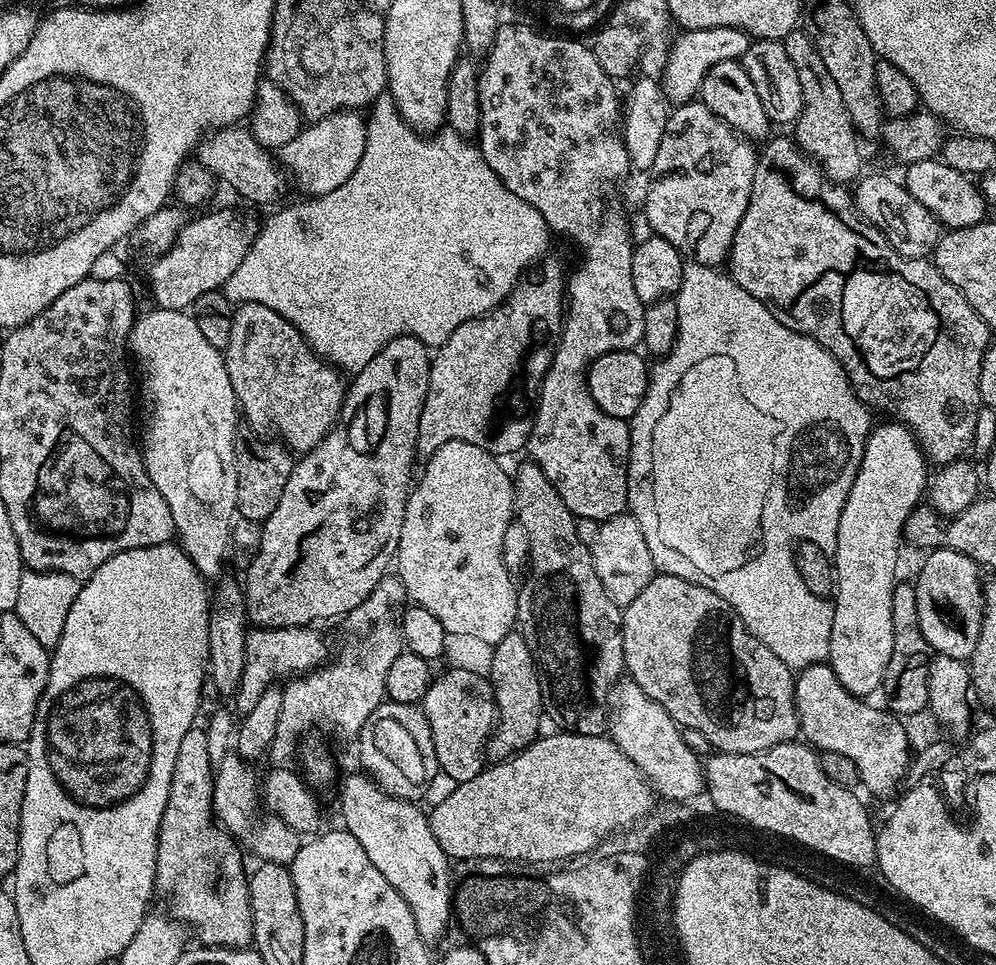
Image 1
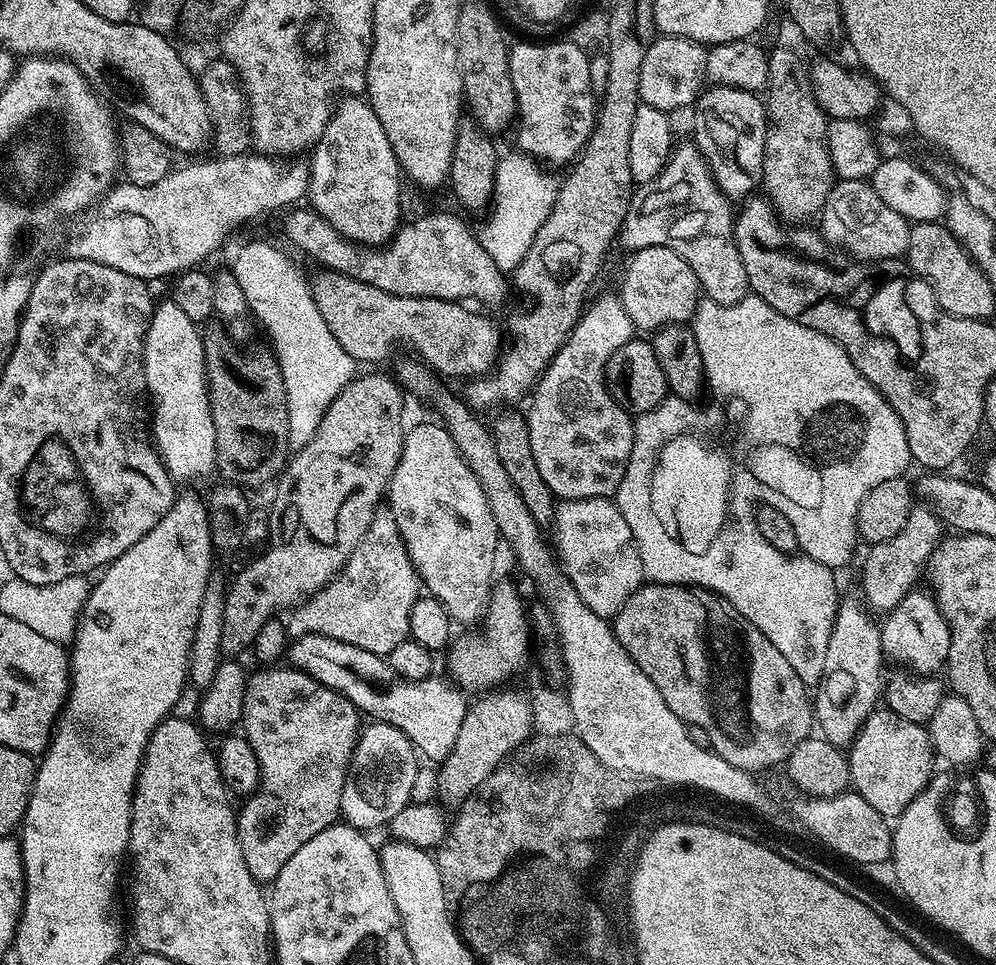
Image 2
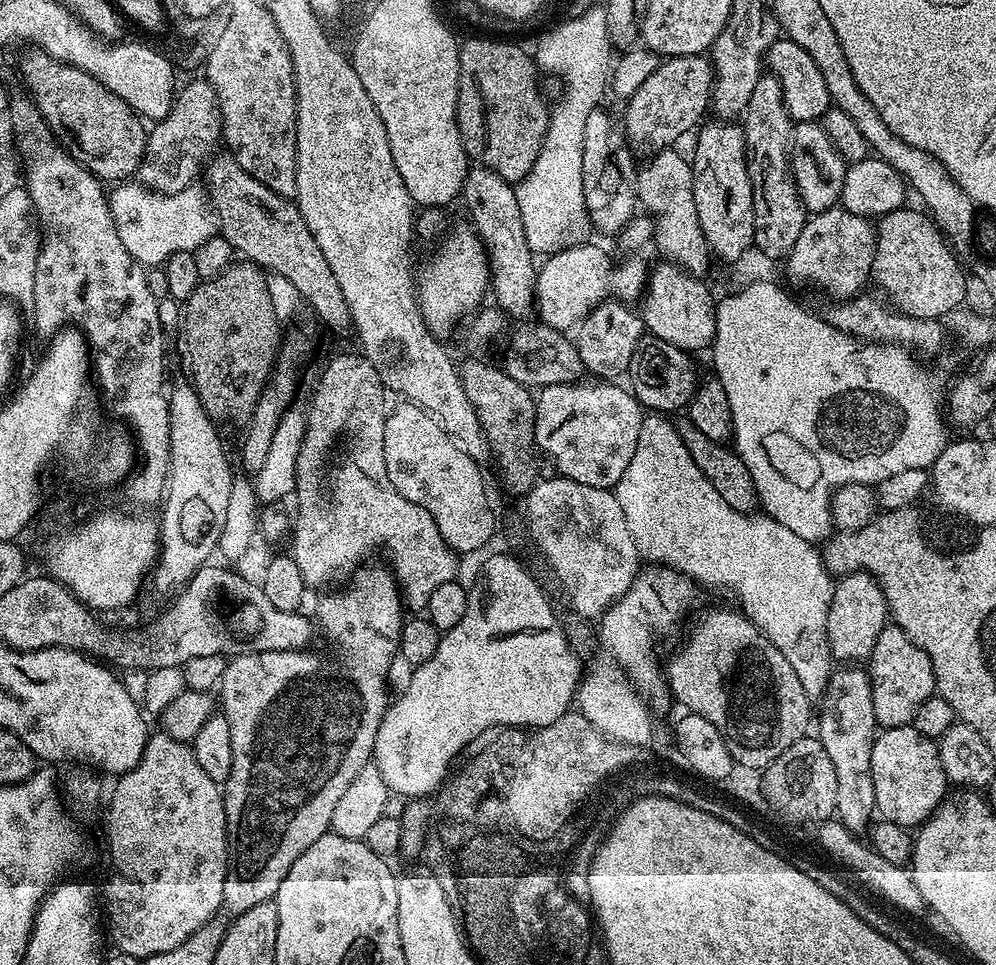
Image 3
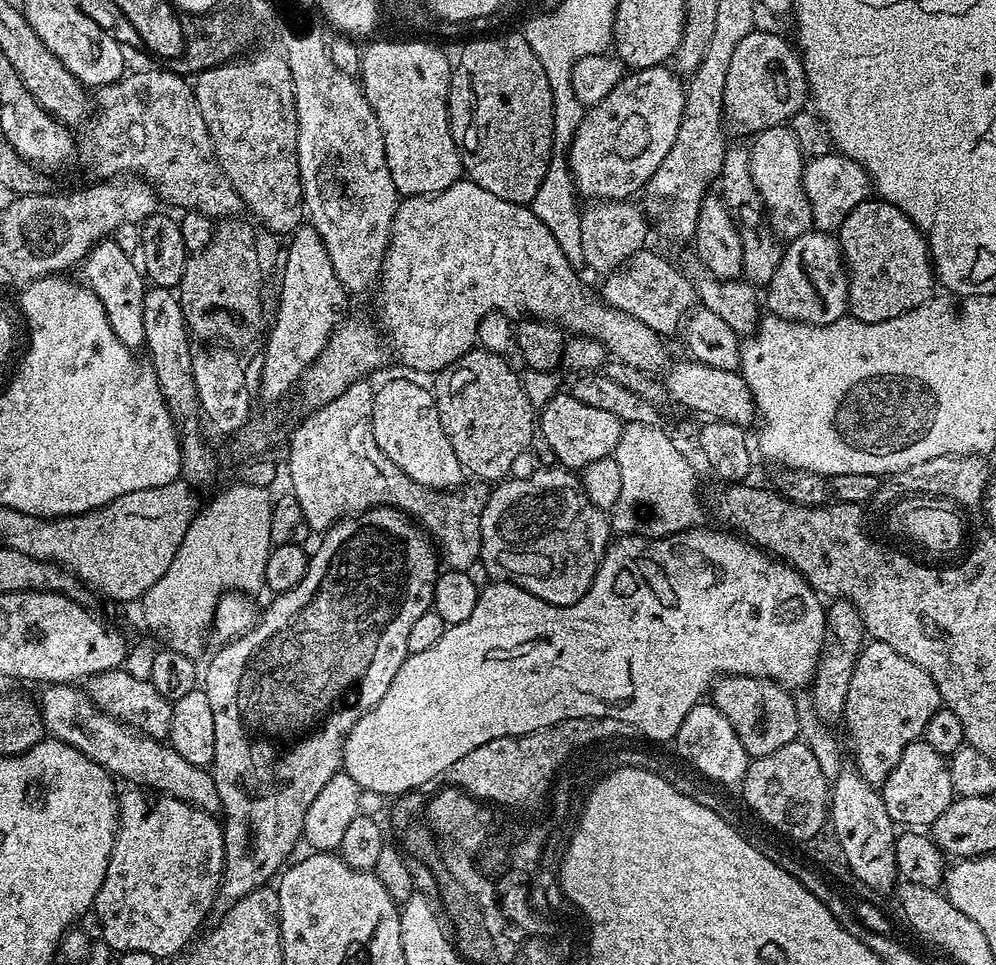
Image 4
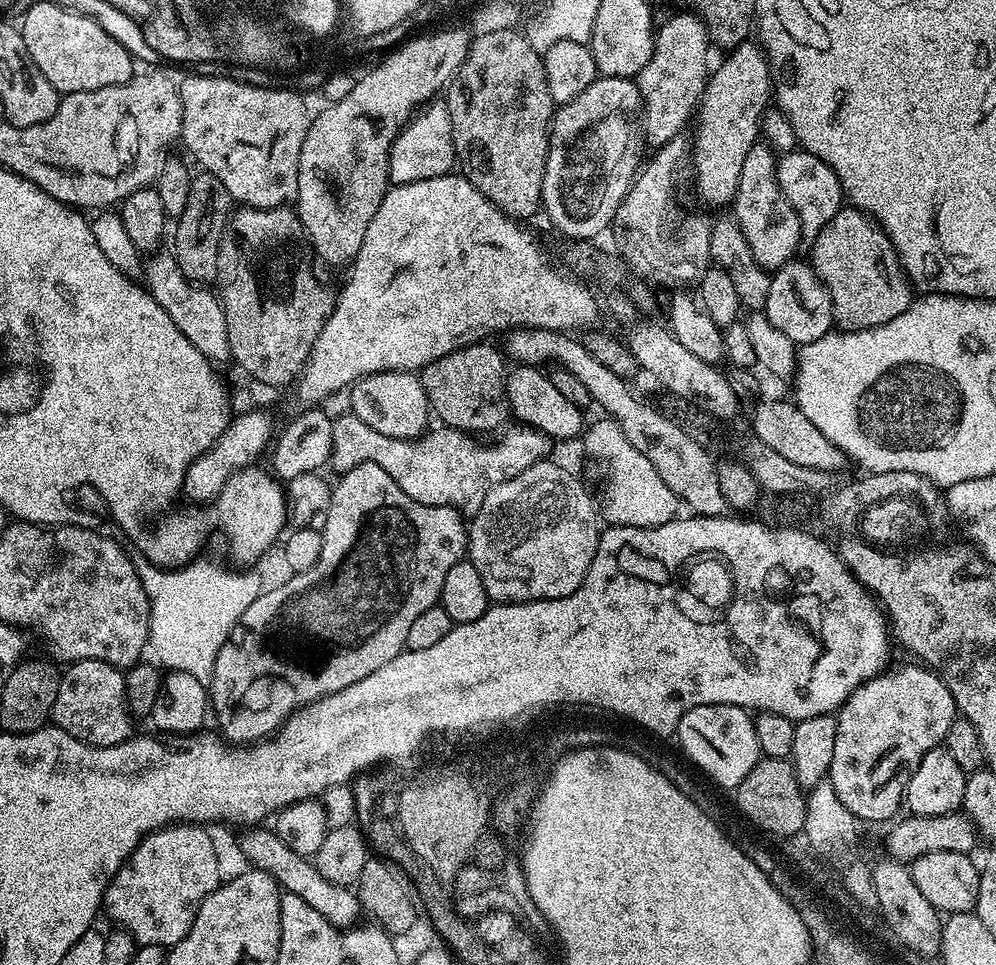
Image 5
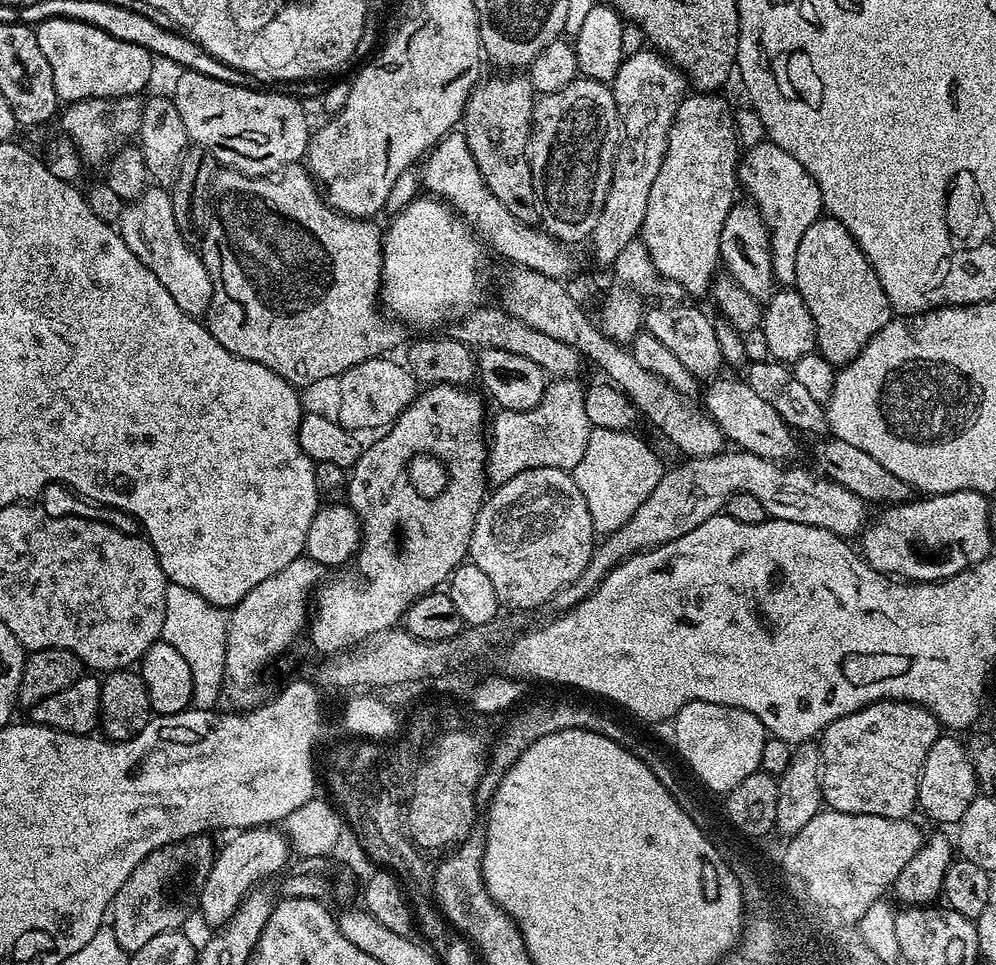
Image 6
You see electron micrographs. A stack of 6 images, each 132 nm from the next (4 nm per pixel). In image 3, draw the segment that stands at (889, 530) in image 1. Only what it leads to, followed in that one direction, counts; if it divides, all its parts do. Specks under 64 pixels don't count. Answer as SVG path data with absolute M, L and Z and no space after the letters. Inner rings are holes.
M840 666L833 671L828 680L828 687L824 689L824 695L818 704L818 715L814 720L814 732L819 737L822 746L826 748L827 756L831 759L838 776L835 815L849 831L860 834L863 828L865 827L865 831L874 820L876 799L874 798L874 778L870 774L870 750L878 735L878 725L874 718L872 687L868 681L867 671L863 667Z

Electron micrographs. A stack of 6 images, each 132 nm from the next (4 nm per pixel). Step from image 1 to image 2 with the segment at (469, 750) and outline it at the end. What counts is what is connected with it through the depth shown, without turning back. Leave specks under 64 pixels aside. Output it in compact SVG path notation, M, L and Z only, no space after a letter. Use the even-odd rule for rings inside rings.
M325 636L295 637L286 656L292 659L289 660L291 667L345 696L365 717L398 726L425 761L442 762L450 750L454 750L458 729L462 726L462 718L466 718L470 700L451 679L439 680L439 675L433 674L424 680L407 680L389 666L385 657Z

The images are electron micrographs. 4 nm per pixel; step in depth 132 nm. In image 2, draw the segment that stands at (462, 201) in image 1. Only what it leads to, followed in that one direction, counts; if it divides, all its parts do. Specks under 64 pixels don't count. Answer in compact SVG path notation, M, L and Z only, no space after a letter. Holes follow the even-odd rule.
M515 154L516 156L501 155L496 161L496 185L494 186L494 195L492 195L492 203L490 211L487 213L488 221L478 228L478 237L485 248L487 254L493 256L493 261L505 274L511 273L522 262L522 258L526 254L526 250L530 250L530 242L534 242L534 234L538 234L538 230L542 226L542 222L546 222L546 218L550 214L550 210L554 206L554 198L558 187L557 181L551 180L545 169L541 167L537 161L530 156L523 154ZM256 240L237 254L230 269L237 276L251 315L258 324L260 319L276 347L274 355L282 370L290 414L288 443L299 450L314 438L330 402L334 402L357 375L358 361L342 348L338 338L334 338L312 296L309 277L300 273L299 266L282 249L264 240Z

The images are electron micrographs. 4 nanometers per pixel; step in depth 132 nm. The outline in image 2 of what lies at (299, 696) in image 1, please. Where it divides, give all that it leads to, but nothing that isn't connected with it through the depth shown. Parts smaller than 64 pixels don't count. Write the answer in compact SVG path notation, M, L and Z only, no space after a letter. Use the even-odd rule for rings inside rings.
M377 511L376 517L368 532L362 538L362 542L352 551L352 556L344 563L335 580L331 580L326 588L323 588L303 604L291 609L287 617L286 627L289 637L297 636L325 636L326 638L338 638L350 646L358 646L362 650L370 650L375 656L387 658L390 650L398 646L398 642L409 639L410 612L414 602L422 595L422 581L410 554L404 545L404 539L398 528L398 522L393 518L391 511Z

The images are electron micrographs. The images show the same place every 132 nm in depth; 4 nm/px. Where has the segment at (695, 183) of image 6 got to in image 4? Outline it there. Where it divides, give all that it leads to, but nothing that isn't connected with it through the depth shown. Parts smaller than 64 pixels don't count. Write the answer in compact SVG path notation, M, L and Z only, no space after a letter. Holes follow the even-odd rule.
M754 30L750 34L746 34L746 38L742 38L742 42L738 42L738 46L734 46L734 55L730 58L730 70L726 72L726 94L724 95L724 118L725 121L730 125L736 132L748 132L747 134L755 134L762 130L770 130L770 126L778 126L779 124L787 125L788 120L792 120L800 111L803 110L804 104L809 103L810 93L808 90L808 79L804 73L804 61L797 49L792 48L779 36L776 32L760 32L761 30Z

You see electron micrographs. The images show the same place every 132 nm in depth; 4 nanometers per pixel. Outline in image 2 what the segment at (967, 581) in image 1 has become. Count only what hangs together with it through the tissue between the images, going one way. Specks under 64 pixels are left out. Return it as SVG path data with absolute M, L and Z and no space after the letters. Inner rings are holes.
M913 590L898 602L883 617L880 624L880 637L885 661L903 666L913 673L930 676L940 671L948 663L950 654L950 630L946 618L938 610L935 595L927 591Z

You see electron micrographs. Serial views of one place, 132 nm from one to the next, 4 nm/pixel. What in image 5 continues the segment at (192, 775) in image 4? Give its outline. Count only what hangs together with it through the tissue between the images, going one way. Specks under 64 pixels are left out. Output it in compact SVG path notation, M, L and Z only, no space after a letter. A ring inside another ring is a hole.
M248 826L243 829L240 836L240 852L249 860L251 867L257 872L270 874L280 883L281 889L289 896L302 898L306 906L314 906L322 918L333 924L335 928L350 928L357 923L362 916L360 900L355 891L349 885L330 882L322 874L318 874L315 863L309 857L298 854L282 842L282 838L268 826Z

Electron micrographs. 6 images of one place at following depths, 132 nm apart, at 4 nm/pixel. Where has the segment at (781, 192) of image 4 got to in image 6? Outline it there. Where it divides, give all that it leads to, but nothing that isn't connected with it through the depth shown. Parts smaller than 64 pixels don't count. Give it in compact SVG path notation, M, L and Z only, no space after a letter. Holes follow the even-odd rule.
M733 203L730 214L726 214L726 222L722 222L720 264L723 271L732 276L746 294L750 294L750 298L767 302L778 288L772 265L772 238L755 204L740 203Z

